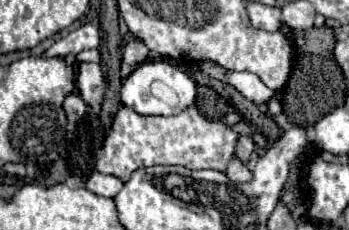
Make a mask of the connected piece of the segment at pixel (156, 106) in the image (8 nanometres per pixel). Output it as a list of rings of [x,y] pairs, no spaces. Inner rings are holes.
[[[158,60],[158,62],[146,62],[142,66],[138,66],[128,80],[122,84],[122,104],[130,106],[132,110],[136,110],[138,114],[146,114],[146,116],[176,116],[182,110],[190,108],[196,104],[198,98],[198,84],[196,80],[182,72],[180,68]]]

